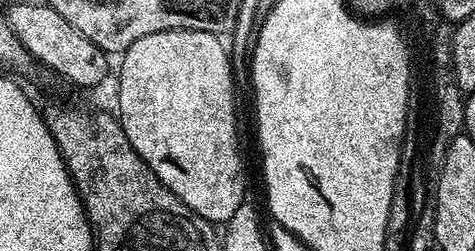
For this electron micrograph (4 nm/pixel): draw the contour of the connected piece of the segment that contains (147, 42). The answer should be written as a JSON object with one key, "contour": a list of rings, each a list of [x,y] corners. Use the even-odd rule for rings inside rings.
{"contour":[[[189,29],[158,31],[154,35],[146,35],[142,39],[138,39],[138,43],[125,49],[119,58],[121,61],[118,120],[126,131],[126,139],[130,139],[130,147],[134,147],[134,151],[138,151],[138,155],[148,164],[150,171],[154,171],[154,175],[158,175],[160,182],[170,191],[174,191],[174,195],[178,195],[178,199],[182,199],[182,203],[186,203],[186,207],[190,207],[190,211],[202,215],[202,219],[213,223],[228,222],[230,215],[234,215],[234,211],[238,211],[238,207],[245,204],[246,201],[246,197],[244,197],[244,161],[240,158],[240,141],[236,138],[236,97],[232,94],[232,65],[228,62],[228,53],[220,41],[223,40],[217,34],[206,31],[190,31]]]}

